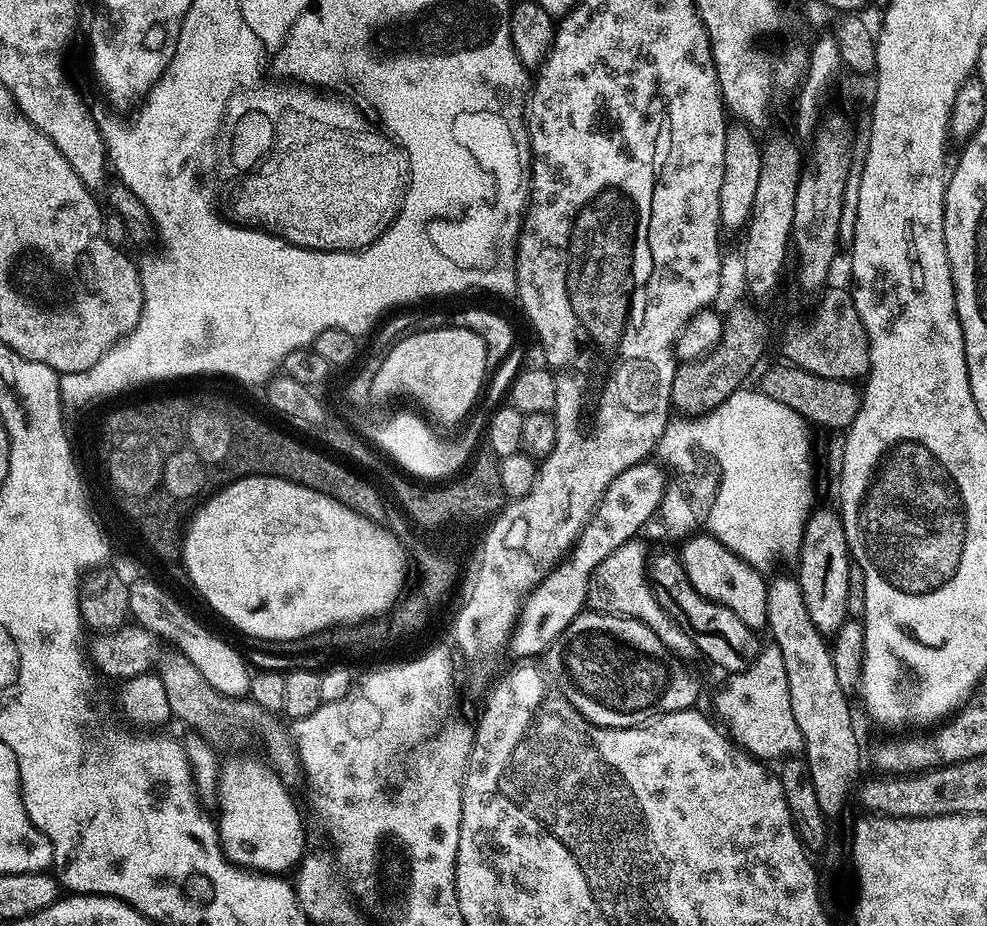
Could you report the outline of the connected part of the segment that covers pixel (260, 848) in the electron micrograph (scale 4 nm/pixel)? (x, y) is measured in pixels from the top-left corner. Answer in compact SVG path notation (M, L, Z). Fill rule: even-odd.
M240 764L233 772L225 771L219 790L218 827L220 830L220 844L228 859L241 867L253 871L269 874L284 874L303 859L306 852L304 848L304 826L300 822L300 814L292 802L291 796L284 789L281 777L275 771L259 768L256 764Z

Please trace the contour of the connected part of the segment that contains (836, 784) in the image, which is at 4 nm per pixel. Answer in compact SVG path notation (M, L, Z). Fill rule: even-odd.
M795 575L771 577L768 580L766 594L766 618L768 619L767 635L771 643L782 650L782 659L786 665L786 679L790 686L790 706L794 710L794 722L798 722L798 730L804 739L803 755L806 757L806 775L814 786L814 794L818 794L818 806L822 806L825 816L835 818L844 808L844 795L853 787L857 779L856 771L860 768L860 740L852 729L852 720L848 717L848 704L842 686L838 686L838 677L834 675L832 650L825 633L814 626L810 614L806 610L806 602L802 602L802 590Z

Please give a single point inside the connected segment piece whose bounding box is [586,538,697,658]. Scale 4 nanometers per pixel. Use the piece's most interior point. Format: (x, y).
(620, 585)

